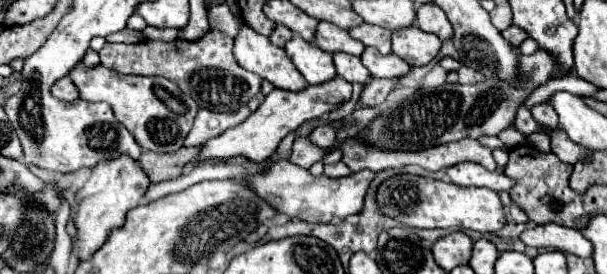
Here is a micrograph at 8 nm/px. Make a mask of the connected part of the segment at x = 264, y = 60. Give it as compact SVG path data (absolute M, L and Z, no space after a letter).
M241 23L241 31L235 37L235 59L239 65L251 73L273 83L277 89L301 91L307 87L307 81L291 63L287 53L281 47L275 47L269 37L253 33L253 29Z

